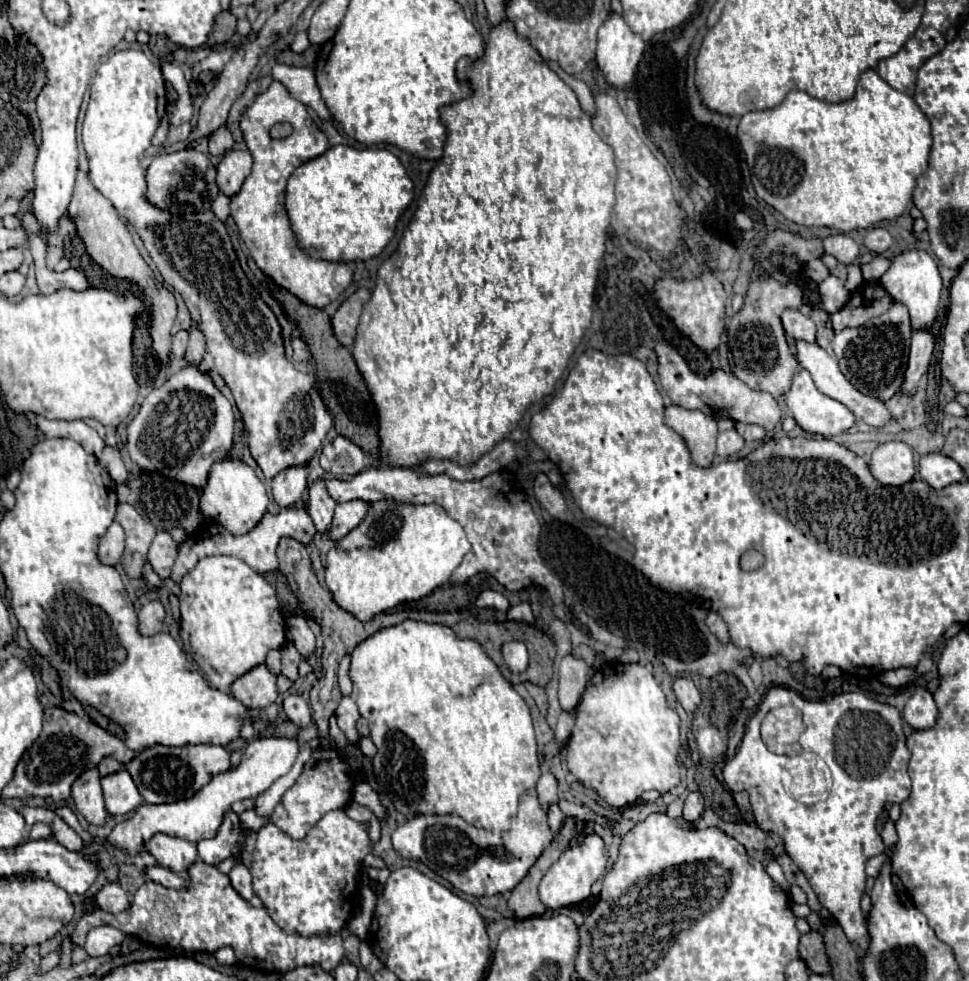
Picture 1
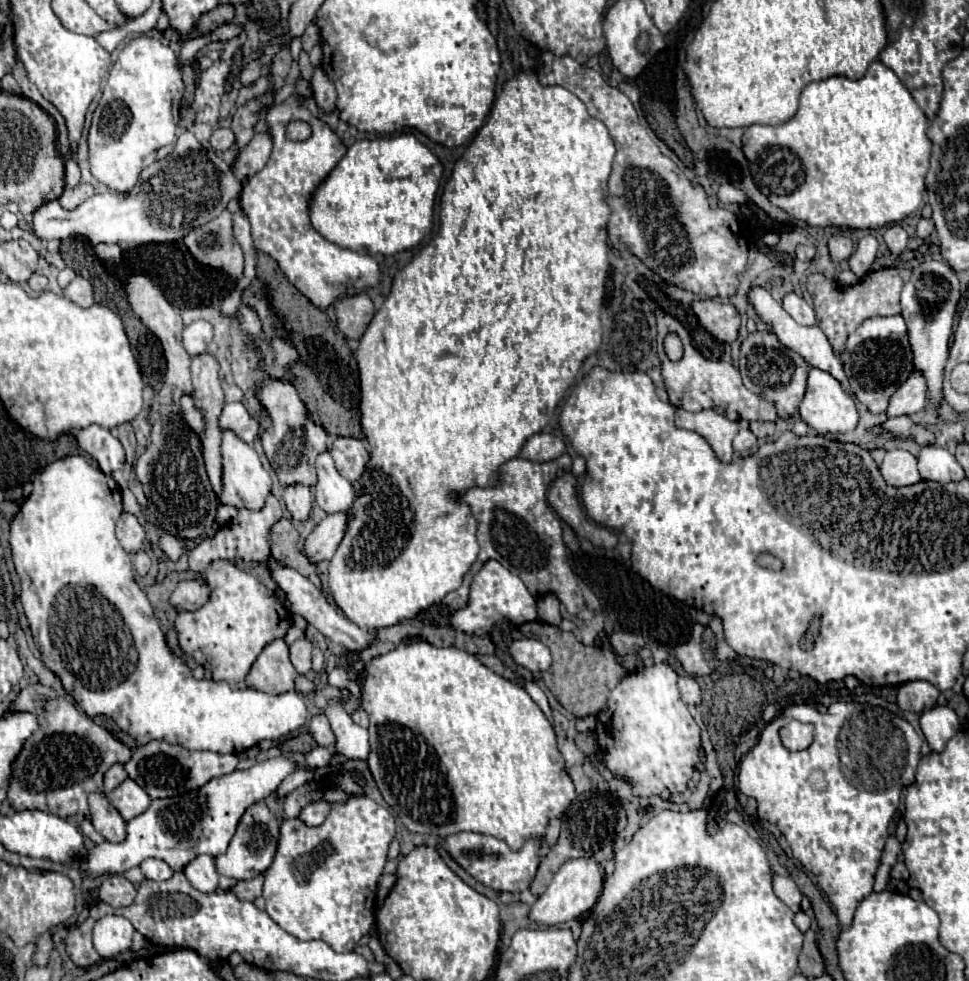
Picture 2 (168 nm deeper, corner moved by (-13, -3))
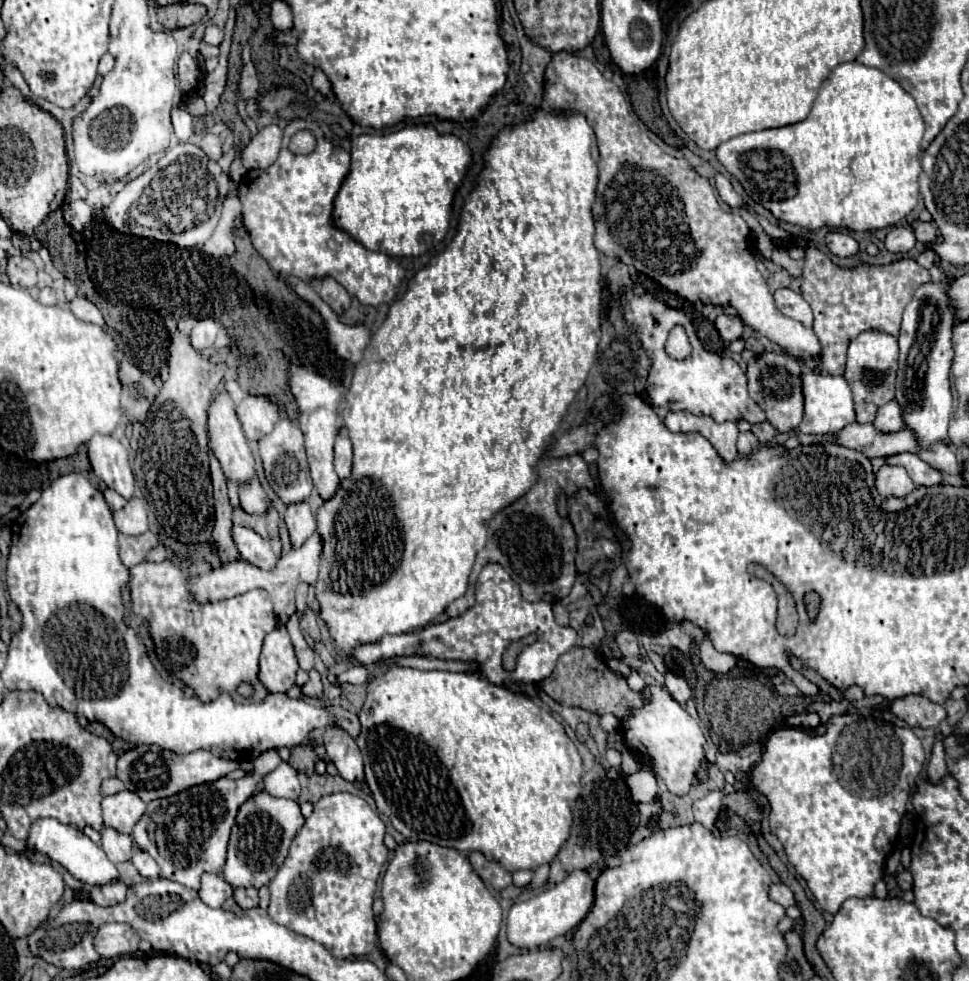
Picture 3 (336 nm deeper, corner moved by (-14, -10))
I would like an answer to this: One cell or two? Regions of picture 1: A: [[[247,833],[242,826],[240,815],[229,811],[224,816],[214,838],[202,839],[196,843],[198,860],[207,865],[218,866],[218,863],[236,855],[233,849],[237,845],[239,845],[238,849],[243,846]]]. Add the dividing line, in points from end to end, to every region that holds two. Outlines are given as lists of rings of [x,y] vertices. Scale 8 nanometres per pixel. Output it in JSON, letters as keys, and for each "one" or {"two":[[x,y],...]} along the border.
{"A":"one"}

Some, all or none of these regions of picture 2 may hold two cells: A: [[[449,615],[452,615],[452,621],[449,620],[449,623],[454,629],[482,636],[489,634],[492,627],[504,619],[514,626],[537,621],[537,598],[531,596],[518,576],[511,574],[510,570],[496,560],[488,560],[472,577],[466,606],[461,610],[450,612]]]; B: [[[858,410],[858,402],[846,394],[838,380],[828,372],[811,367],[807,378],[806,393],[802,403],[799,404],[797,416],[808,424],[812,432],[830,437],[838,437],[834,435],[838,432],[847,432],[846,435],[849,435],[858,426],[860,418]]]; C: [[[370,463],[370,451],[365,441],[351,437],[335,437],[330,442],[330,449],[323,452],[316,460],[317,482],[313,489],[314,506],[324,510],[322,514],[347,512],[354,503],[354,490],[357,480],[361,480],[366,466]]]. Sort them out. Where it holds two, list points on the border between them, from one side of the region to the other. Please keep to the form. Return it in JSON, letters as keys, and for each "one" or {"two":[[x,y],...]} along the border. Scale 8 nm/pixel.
{"A":"one","B":"one","C":{"two":[[329,451],[335,469],[355,484]]}}

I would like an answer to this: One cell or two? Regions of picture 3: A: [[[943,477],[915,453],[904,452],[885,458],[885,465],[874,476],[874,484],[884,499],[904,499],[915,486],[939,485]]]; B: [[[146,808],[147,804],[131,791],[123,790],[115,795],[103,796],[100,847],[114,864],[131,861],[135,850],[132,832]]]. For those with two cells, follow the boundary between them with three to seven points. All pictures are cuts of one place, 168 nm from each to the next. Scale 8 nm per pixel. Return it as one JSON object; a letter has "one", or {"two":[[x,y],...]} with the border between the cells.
{"A":{"two":[[885,464],[900,465],[915,485]]},"B":{"two":[[103,828],[114,828],[120,832],[131,834]]}}

